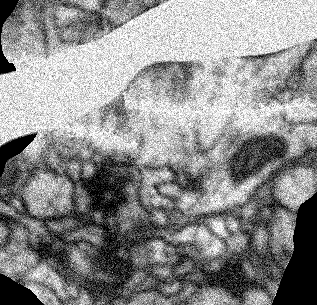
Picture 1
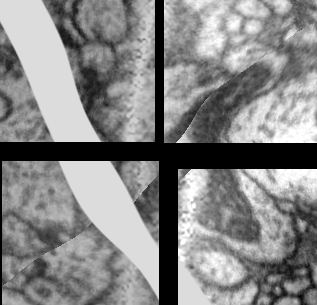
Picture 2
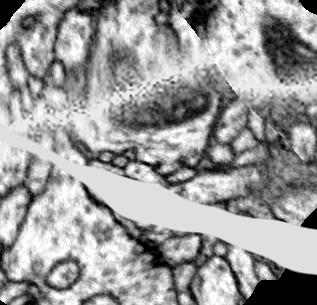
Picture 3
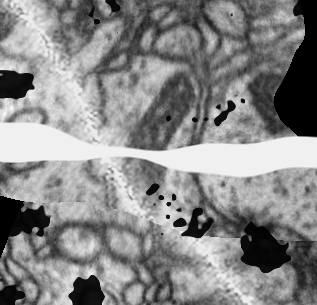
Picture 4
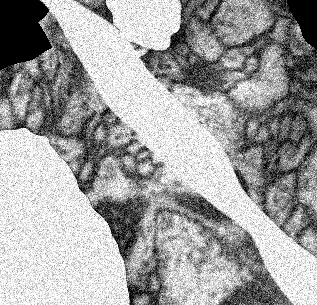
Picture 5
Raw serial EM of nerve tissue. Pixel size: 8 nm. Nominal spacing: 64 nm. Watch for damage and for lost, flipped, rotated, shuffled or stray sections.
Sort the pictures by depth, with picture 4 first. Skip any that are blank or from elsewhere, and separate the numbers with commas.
4, 3, 2, 5, 1

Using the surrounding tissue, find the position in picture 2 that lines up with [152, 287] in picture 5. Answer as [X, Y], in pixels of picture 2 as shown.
[294, 212]

